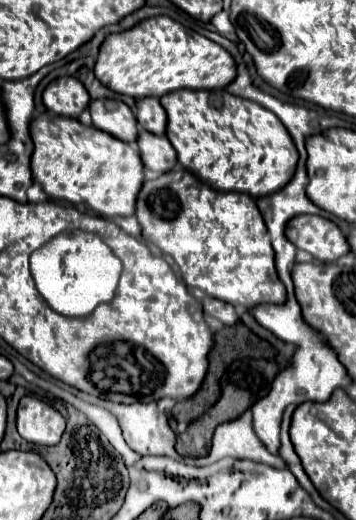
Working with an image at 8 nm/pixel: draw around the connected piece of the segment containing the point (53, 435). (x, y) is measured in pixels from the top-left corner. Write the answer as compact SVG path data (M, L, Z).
M25 395L17 409L17 431L29 443L57 445L65 431L65 419L51 405Z

